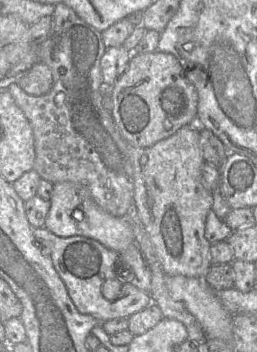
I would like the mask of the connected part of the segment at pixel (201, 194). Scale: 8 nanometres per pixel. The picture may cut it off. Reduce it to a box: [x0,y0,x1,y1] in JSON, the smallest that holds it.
[129,125,212,278]

